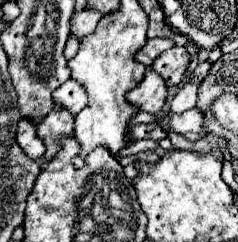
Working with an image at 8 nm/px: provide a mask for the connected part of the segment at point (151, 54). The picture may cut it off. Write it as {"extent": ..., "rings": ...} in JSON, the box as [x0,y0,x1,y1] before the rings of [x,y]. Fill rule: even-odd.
{"extent":[135,39,175,67],"rings":[[[149,39],[147,43],[145,43],[145,47],[135,55],[135,59],[139,61],[139,63],[143,63],[145,67],[151,67],[153,65],[153,61],[163,53],[163,51],[167,51],[167,49],[171,49],[175,43],[171,41],[171,39]]]}

